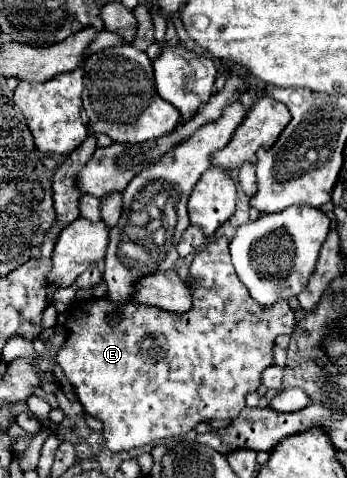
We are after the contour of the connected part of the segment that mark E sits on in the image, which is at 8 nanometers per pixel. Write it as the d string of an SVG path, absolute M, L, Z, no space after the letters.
M217 238L199 250L191 262L189 274L195 278L191 286L193 308L185 314L129 302L121 308L121 322L107 326L105 314L113 308L103 298L91 298L81 304L73 302L67 310L75 318L67 328L69 340L57 356L57 364L73 384L83 410L103 422L105 444L111 452L147 444L153 446L165 438L191 432L199 422L231 420L239 416L245 406L245 396L257 390L263 368L273 364L271 350L275 338L279 334L291 334L295 326L295 314L287 302L277 302L271 308L261 308L253 302L231 266L227 238Z

